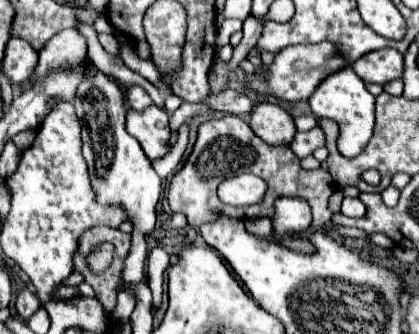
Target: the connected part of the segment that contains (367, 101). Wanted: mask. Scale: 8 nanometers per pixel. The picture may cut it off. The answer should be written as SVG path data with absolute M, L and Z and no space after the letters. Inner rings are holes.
M351 66L325 78L325 82L321 82L321 86L309 98L309 106L317 118L329 118L337 122L339 126L337 150L345 158L355 158L365 150L375 124L375 96L365 88L365 82L353 72Z

